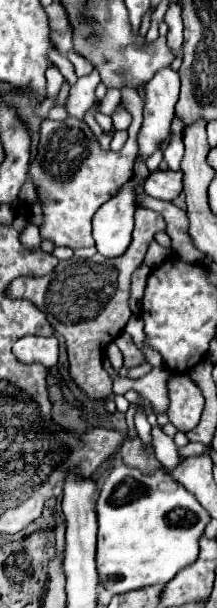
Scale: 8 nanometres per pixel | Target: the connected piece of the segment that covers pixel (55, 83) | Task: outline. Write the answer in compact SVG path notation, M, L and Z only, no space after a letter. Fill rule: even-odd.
M55 66L49 67L45 73L45 76L47 80L46 95L48 98L53 99L56 105L59 91L65 79L61 75L59 69Z

